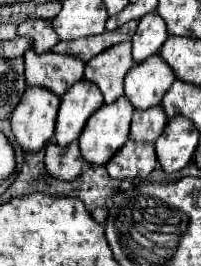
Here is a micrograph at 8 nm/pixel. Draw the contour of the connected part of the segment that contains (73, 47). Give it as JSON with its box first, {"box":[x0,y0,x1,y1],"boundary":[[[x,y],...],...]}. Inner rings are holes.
{"box":[53,38,89,62],"boundary":[[[81,38],[81,40],[71,40],[71,42],[57,42],[53,48],[53,52],[59,54],[75,54],[79,58],[83,58],[85,62],[89,60],[89,38]]]}

